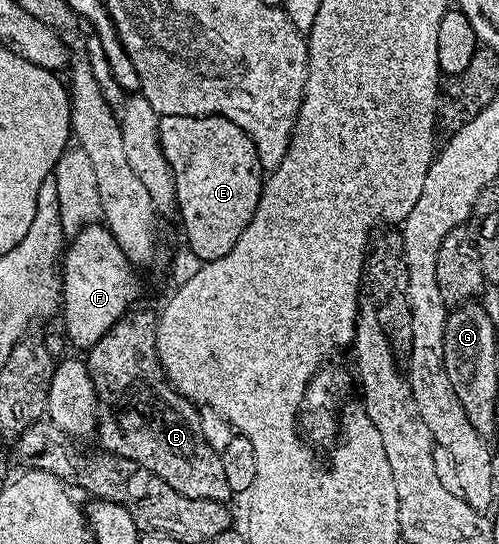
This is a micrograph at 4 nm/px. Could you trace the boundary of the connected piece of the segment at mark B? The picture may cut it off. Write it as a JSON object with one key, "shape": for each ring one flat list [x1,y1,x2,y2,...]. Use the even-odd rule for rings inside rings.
{"shape":[[134,311,118,319,85,355,89,377,92,378,100,404,106,410,108,407,109,410,115,411,115,419,104,418,98,424,97,438,103,442,102,450,131,458,141,467,163,478,166,484,185,497,227,503,233,493,229,489,229,481,225,481,220,452,214,451,203,436,199,420,200,408,168,383,167,376,159,365,159,359,155,356,156,316,147,311]]}

